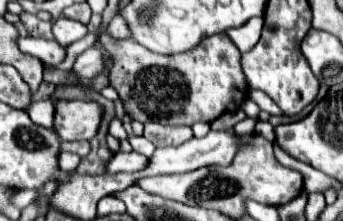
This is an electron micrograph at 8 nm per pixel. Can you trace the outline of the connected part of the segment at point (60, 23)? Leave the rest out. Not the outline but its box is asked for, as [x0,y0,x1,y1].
[53,17,87,47]

